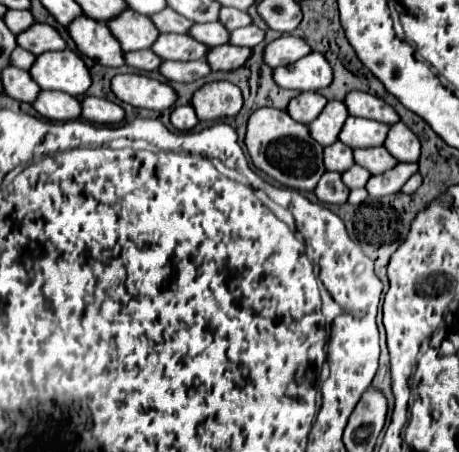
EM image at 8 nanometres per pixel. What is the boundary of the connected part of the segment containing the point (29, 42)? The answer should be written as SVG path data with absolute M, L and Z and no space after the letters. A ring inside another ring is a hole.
M34 23L28 27L28 31L18 33L16 41L20 47L24 47L26 51L40 55L46 51L62 51L66 49L64 39L58 35L58 31L50 25L44 23Z

